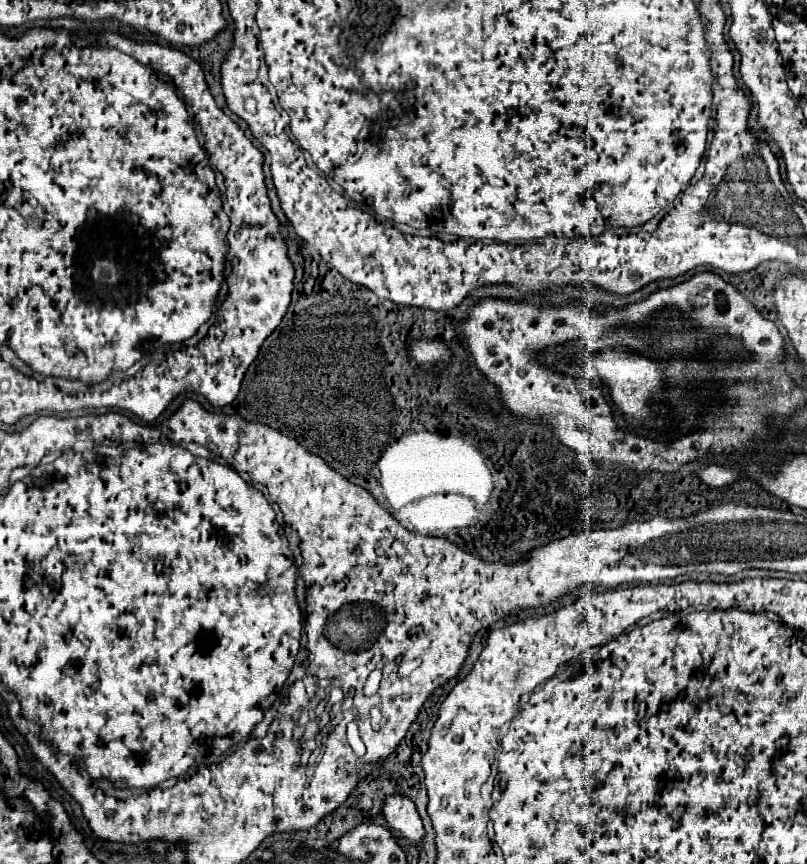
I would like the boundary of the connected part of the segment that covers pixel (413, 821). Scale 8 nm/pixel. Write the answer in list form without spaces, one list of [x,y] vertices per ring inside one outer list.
[[[388,796],[384,802],[384,818],[390,828],[398,830],[406,840],[420,844],[424,838],[424,826],[412,800],[404,796]]]

